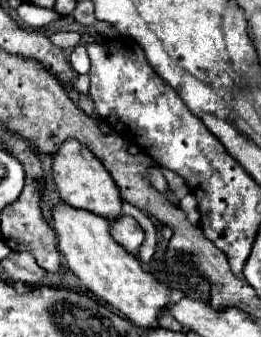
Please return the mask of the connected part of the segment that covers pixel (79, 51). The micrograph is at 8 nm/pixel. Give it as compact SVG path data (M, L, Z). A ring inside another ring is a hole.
M76 46L72 50L72 54L70 54L70 66L78 74L88 74L88 70L90 70L90 58L88 58L84 46Z

